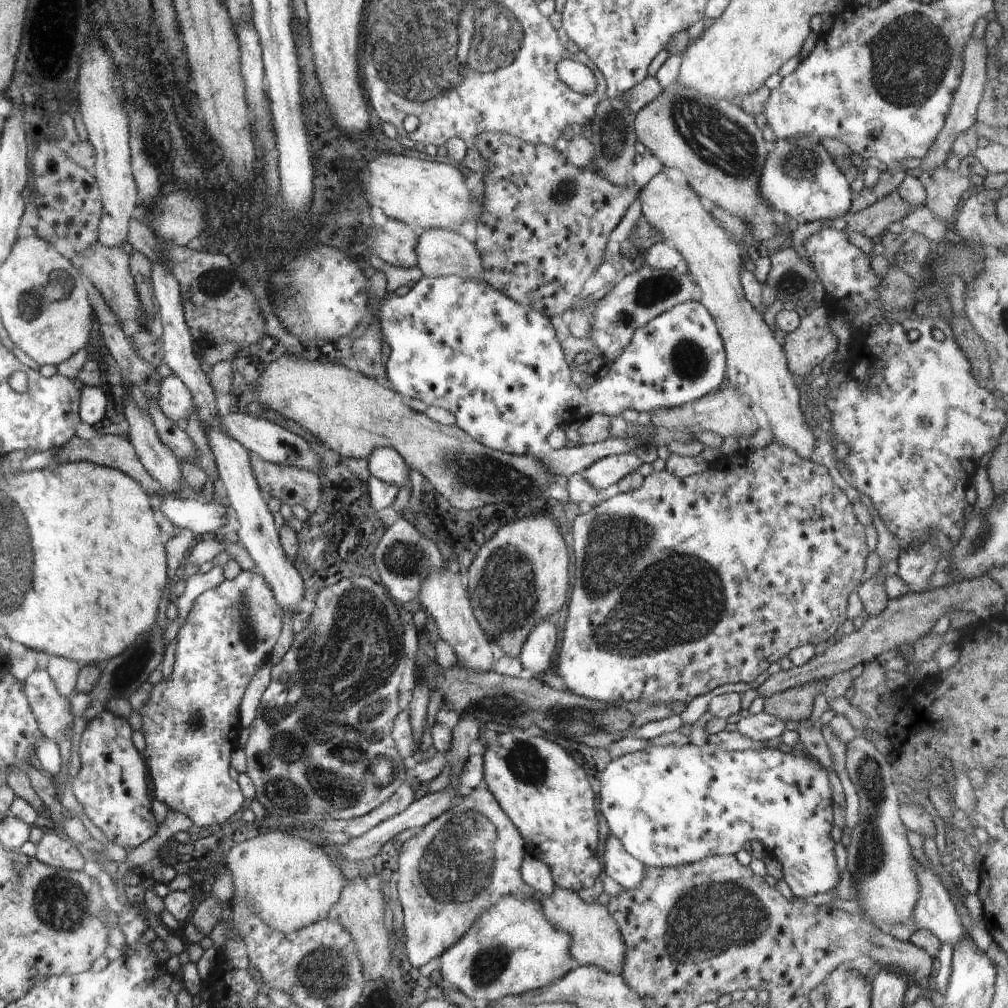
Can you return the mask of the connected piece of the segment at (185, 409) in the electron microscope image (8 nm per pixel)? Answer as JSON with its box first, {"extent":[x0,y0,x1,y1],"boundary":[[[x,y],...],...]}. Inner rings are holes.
{"extent":[157,374,195,425],"boundary":[[[172,374],[161,379],[157,405],[171,421],[184,425],[190,414],[195,412],[192,397],[181,378]]]}

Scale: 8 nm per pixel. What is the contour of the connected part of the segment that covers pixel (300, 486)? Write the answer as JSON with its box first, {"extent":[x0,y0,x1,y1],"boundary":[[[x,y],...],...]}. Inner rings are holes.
{"extent":[251,454,322,514],"boundary":[[[251,454],[251,467],[266,499],[272,496],[292,506],[300,504],[310,514],[320,504],[322,487],[319,476],[290,465],[279,465]]]}

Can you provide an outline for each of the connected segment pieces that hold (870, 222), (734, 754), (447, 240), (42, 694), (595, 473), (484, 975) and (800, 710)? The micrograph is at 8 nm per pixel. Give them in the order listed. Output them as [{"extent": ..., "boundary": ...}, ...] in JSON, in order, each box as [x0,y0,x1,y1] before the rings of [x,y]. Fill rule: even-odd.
[{"extent":[845,188,916,241],"boundary":[[[895,188],[885,199],[879,200],[872,208],[864,209],[847,217],[845,231],[854,231],[878,241],[892,222],[907,217],[916,207],[907,203]]]},{"extent":[598,743,839,898],"boundary":[[[688,743],[677,745],[648,745],[644,750],[628,753],[606,765],[600,777],[601,787],[598,796],[600,812],[603,813],[608,828],[634,858],[637,858],[645,867],[673,867],[689,865],[690,863],[714,856],[734,855],[746,842],[758,840],[762,842],[770,856],[776,858],[782,864],[783,879],[788,883],[795,898],[805,898],[817,893],[828,892],[839,881],[838,865],[834,853],[834,840],[830,836],[832,830],[832,789],[828,783],[828,772],[825,766],[815,757],[808,757],[804,751],[783,752],[777,748],[762,747],[747,751],[723,751],[713,747],[710,743],[702,746]]]},{"extent":[415,229,482,279],"boundary":[[[426,229],[418,238],[415,244],[417,256],[417,267],[423,276],[444,277],[456,275],[463,279],[480,278],[482,270],[482,259],[476,250],[474,243],[471,243],[462,235],[459,230],[452,229]]]},{"extent":[23,668,74,744],"boundary":[[[46,668],[36,669],[23,680],[24,690],[34,716],[44,737],[56,744],[70,739],[74,734],[72,702],[62,698],[62,693]]]},{"extent":[583,451,642,494],"boundary":[[[634,451],[608,455],[589,466],[583,476],[598,493],[603,494],[607,488],[614,486],[642,464],[641,458]]]},{"extent":[440,895,576,1003],"boundary":[[[506,895],[485,910],[468,932],[440,955],[443,984],[450,984],[474,1000],[493,1003],[506,995],[526,994],[554,983],[576,966],[570,954],[571,936],[551,925],[541,909],[537,896]]]},{"extent":[764,681,826,723],"boundary":[[[816,681],[774,693],[766,697],[764,710],[784,722],[792,720],[804,723],[812,712],[814,697],[822,692],[825,686],[826,681]]]}]

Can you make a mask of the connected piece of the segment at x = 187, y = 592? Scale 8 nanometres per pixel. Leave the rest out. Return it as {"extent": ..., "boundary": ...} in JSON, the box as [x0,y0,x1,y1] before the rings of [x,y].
{"extent":[176,564,225,626],"boundary":[[[216,564],[207,571],[201,571],[189,576],[186,582],[181,585],[176,605],[178,608],[177,620],[181,626],[185,623],[196,598],[203,592],[218,586],[225,579],[222,567],[222,565]]]}

